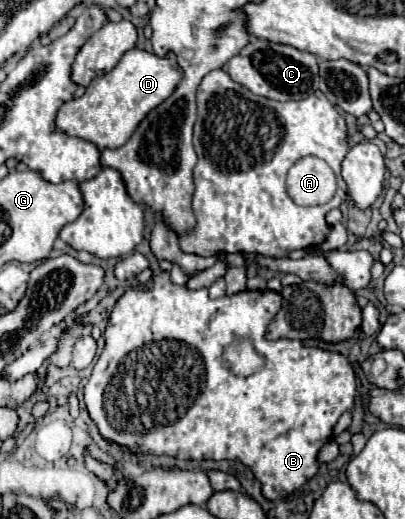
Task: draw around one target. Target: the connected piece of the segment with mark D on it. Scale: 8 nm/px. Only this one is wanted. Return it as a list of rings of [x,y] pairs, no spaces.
[[[129,50],[121,58],[121,62],[101,78],[95,78],[87,92],[81,98],[73,98],[65,102],[55,118],[55,126],[59,132],[93,142],[99,150],[119,148],[129,136],[135,132],[137,124],[165,98],[173,94],[181,80],[179,66],[173,54],[159,58],[145,50]]]

